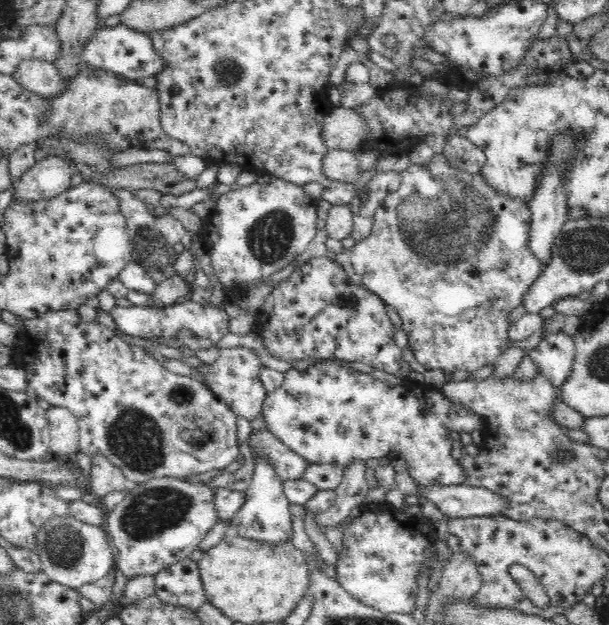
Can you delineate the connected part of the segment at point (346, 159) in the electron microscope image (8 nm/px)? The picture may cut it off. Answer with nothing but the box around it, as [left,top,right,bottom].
[321,149,360,184]

